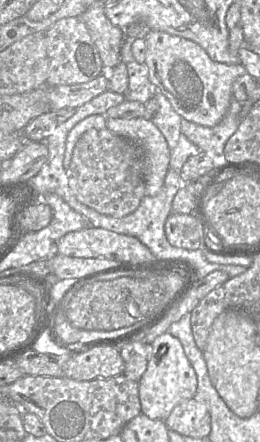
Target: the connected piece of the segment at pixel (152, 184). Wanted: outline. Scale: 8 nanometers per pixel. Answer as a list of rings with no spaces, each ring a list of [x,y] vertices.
[[[143,117],[107,118],[106,128],[141,147],[145,195],[156,196],[164,184],[170,162],[171,150],[164,135],[151,120]]]

